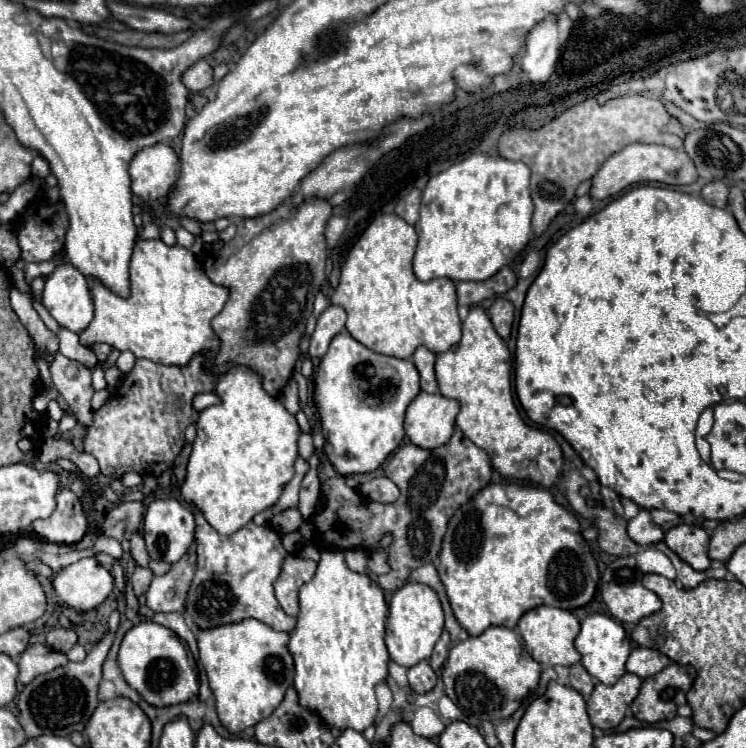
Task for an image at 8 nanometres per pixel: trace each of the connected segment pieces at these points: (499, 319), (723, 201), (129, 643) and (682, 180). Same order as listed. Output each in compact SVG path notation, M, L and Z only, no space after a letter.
M505 297L495 299L495 303L489 309L489 319L491 319L495 331L503 339L509 339L509 333L511 333L511 327L513 327L513 303Z
M715 181L715 183L707 183L703 189L701 189L701 197L709 203L709 205L715 205L715 207L725 207L727 205L727 195L729 195L729 187L721 181Z
M143 621L133 625L119 647L117 663L123 671L123 677L147 703L155 707L175 705L187 701L191 695L197 695L197 665L189 647L179 639L179 635L155 621Z
M633 143L627 145L623 151L611 155L607 163L599 169L599 173L593 177L591 197L595 199L607 199L611 195L621 193L623 189L635 185L635 183L665 183L665 185L689 185L697 179L697 169L689 155L679 149L671 149L665 145L643 145Z

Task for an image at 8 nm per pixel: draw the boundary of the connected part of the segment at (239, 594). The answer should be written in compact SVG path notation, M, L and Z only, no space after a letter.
M197 507L191 509L197 525L197 571L187 595L185 611L193 617L195 625L217 627L255 617L275 631L291 633L297 619L283 611L273 591L273 583L281 573L285 557L289 555L281 543L281 535L271 525L255 525L253 521L233 535L219 535Z

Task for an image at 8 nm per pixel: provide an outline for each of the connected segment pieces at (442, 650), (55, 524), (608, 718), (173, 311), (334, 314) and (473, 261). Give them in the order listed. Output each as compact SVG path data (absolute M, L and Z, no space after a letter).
M443 631L443 635L439 637L439 641L437 641L435 649L433 649L433 655L431 655L431 659L429 659L429 663L431 663L431 667L433 667L435 671L439 671L439 669L443 667L443 663L445 663L445 659L447 659L449 645L451 645L451 637L449 637L447 631Z
M69 489L59 491L57 509L49 519L33 521L33 531L51 543L73 545L83 539L87 531L87 519L77 495Z
M625 673L615 685L597 683L591 699L587 701L587 713L595 727L609 731L621 723L629 703L637 697L641 679L633 673Z
M159 239L137 241L131 257L131 297L119 299L115 293L107 291L101 283L95 281L91 281L91 295L95 303L95 317L91 325L79 333L83 347L91 347L93 343L109 343L119 351L131 351L139 359L143 357L153 363L177 367L187 365L193 355L201 355L207 367L213 365L215 355L219 353L219 337L211 327L211 319L221 313L225 301L229 299L229 289L215 285L197 265L189 249L179 245L167 247Z
M329 305L319 317L317 317L317 325L315 325L315 333L311 337L311 345L309 345L309 355L311 357L323 357L327 353L327 347L331 343L331 339L345 329L345 309L339 305Z
M475 153L449 169L433 175L423 189L421 217L417 223L419 243L413 259L413 271L419 281L449 277L453 281L483 281L507 265L525 249L531 233L533 201L529 193L529 167L521 161L509 161L499 155Z

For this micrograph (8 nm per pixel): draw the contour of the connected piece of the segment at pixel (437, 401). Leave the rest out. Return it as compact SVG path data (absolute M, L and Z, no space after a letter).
M421 391L407 407L405 433L411 443L423 449L435 449L451 439L459 403L441 393Z

